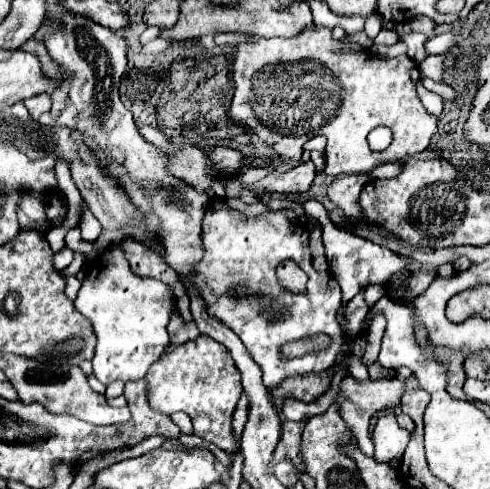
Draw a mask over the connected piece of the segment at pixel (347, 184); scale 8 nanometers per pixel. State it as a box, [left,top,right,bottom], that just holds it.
[327,175,369,223]

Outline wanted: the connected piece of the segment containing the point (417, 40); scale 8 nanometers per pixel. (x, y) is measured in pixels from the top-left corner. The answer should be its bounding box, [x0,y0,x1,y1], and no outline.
[400,32,427,64]

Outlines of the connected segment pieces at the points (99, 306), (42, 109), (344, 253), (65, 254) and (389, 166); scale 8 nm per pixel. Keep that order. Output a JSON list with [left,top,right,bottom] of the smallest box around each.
[[75,243,177,385],[23,93,51,121],[303,200,413,326],[53,249,75,271],[371,161,403,179]]

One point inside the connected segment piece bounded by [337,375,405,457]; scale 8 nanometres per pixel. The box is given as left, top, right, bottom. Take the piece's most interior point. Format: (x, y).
(358, 402)

